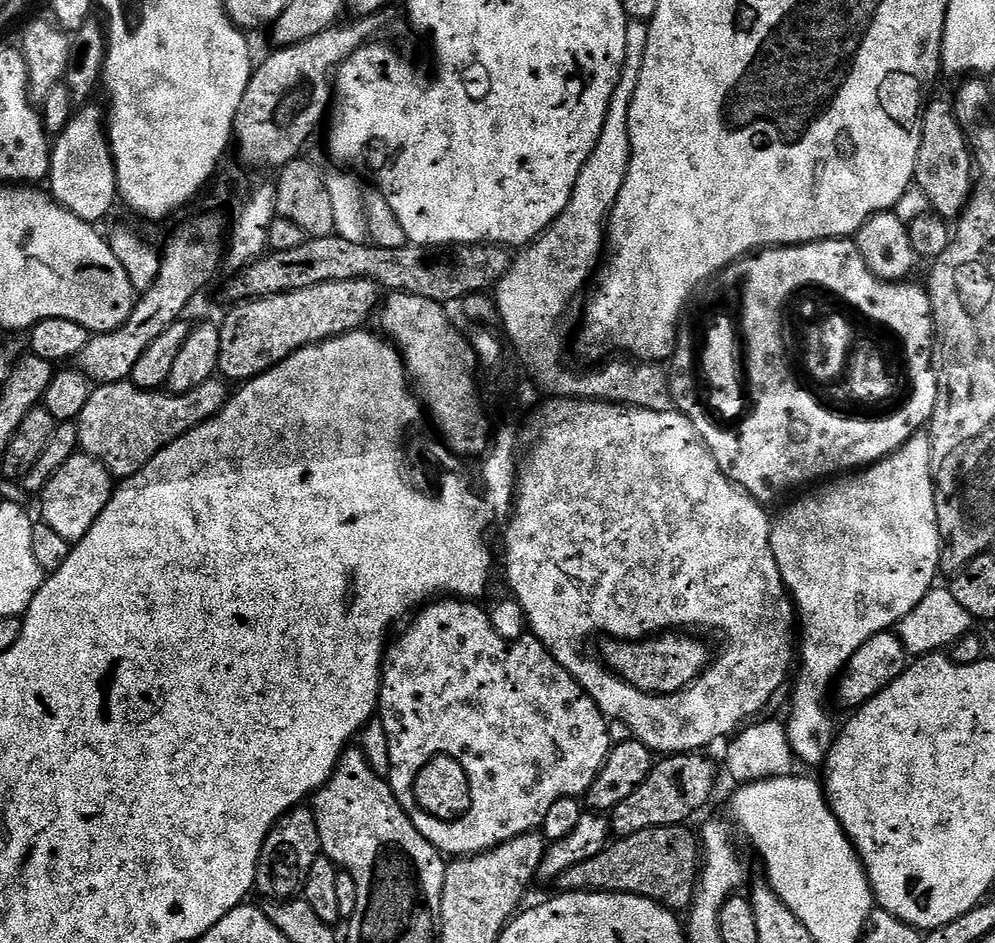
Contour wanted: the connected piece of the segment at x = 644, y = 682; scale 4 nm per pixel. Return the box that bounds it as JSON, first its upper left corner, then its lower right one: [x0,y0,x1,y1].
[599,630,710,696]

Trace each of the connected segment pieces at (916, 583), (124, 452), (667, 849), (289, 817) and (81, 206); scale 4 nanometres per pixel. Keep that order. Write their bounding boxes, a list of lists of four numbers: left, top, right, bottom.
[[770,434,942,766],[76,379,230,478],[558,824,702,910],[255,807,321,902],[46,104,118,222]]

